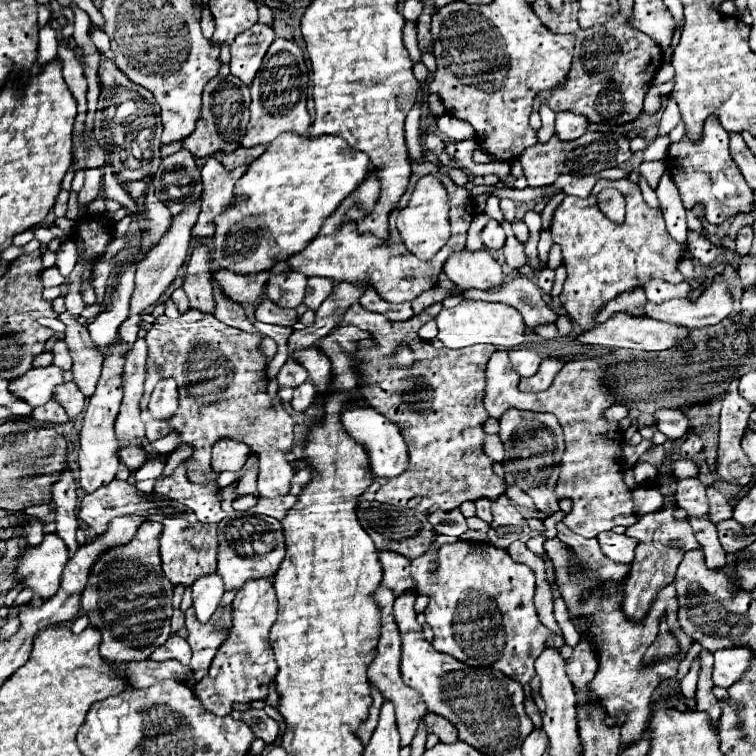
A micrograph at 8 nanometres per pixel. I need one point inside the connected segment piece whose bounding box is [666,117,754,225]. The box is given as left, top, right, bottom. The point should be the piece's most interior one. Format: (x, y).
(703, 170)

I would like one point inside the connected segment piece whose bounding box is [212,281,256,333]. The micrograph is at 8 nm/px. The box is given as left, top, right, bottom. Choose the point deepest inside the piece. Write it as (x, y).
(228, 311)

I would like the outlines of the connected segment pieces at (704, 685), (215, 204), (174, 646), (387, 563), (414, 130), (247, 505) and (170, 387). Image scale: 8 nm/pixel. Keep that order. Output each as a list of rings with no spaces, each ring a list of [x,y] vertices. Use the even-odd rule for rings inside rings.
[[[702,651],[700,653],[702,657],[702,671],[700,671],[700,677],[698,677],[698,691],[696,691],[696,707],[706,711],[710,715],[710,721],[712,725],[716,727],[718,723],[718,717],[720,717],[720,705],[718,705],[718,699],[712,695],[712,665],[714,665],[714,659],[712,659],[712,653],[710,651]]]
[[[208,157],[202,167],[202,211],[196,225],[192,227],[194,237],[212,237],[216,231],[214,219],[224,213],[224,209],[234,205],[234,183],[240,179],[240,175],[246,173],[246,167],[248,165],[240,165],[228,171],[218,159]]]
[[[170,635],[168,641],[164,645],[160,645],[160,649],[154,649],[150,659],[154,659],[154,661],[178,659],[180,663],[188,665],[190,663],[190,645],[186,639],[182,639],[178,635]]]
[[[378,551],[378,557],[380,557],[382,573],[384,573],[380,585],[392,589],[394,595],[402,595],[416,587],[410,577],[408,557],[404,557],[400,553],[392,553],[392,551]]]
[[[416,102],[412,111],[406,117],[406,145],[410,151],[410,157],[418,159],[422,157],[422,145],[420,145],[420,103]]]
[[[253,494],[239,495],[234,499],[232,506],[237,511],[248,511],[258,502],[258,497]]]
[[[174,377],[162,379],[156,389],[150,395],[150,403],[148,403],[148,411],[154,419],[168,419],[172,415],[172,411],[178,409],[178,385]]]

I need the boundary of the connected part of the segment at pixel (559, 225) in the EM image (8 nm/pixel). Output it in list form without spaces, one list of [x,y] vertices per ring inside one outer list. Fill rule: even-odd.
[[[600,179],[588,199],[566,195],[554,213],[550,233],[554,243],[562,247],[562,263],[568,277],[560,301],[570,319],[582,327],[577,334],[591,330],[606,303],[628,289],[644,285],[656,277],[668,283],[684,281],[678,271],[678,261],[684,257],[686,247],[668,235],[660,209],[650,209],[642,199],[640,187],[628,179]],[[604,187],[616,187],[624,195],[628,203],[624,225],[614,225],[604,217],[604,213],[600,213],[594,197],[598,189]]]

